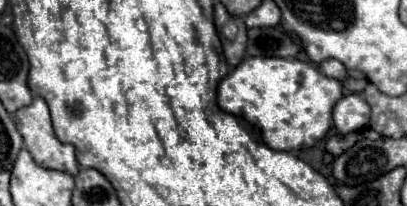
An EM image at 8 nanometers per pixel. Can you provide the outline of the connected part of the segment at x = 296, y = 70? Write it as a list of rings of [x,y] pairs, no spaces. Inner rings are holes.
[[[246,57],[218,85],[222,111],[246,119],[262,129],[270,149],[294,151],[324,139],[332,121],[332,107],[342,97],[342,83],[322,75],[314,65],[298,58]]]

